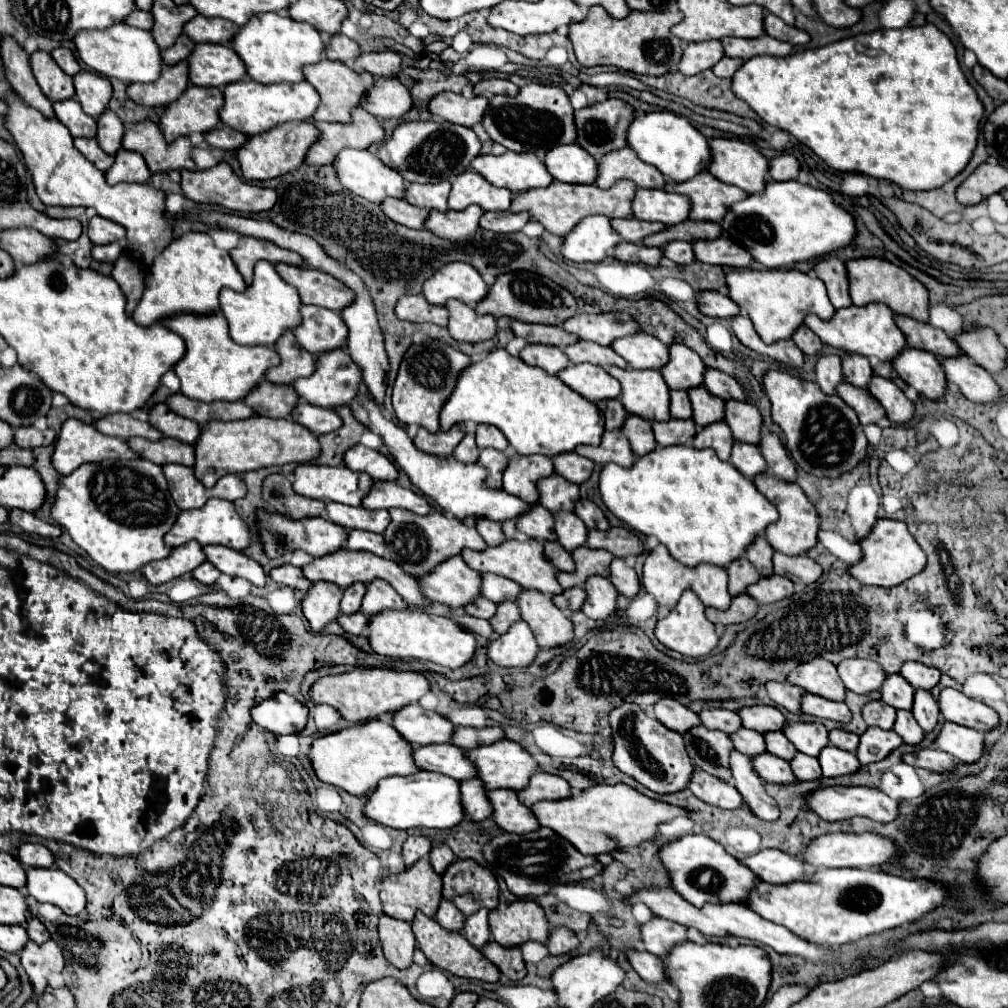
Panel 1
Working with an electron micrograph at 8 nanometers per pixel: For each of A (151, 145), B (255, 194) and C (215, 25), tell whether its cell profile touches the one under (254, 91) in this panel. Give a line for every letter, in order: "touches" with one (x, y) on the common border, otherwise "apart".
A: apart
B: apart
C: apart

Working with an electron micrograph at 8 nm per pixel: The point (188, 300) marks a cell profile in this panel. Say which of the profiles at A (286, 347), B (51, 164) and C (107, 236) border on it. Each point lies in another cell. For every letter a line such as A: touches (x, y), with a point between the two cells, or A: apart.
A: apart
B: touches (158, 253)
C: apart

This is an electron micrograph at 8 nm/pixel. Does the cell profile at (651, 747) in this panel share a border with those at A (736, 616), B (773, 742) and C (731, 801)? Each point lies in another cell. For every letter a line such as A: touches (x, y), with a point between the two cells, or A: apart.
A: apart
B: apart
C: touches (690, 775)

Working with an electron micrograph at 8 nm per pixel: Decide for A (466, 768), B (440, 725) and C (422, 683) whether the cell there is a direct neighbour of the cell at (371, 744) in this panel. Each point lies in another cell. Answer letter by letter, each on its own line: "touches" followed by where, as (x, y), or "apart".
A: touches (414, 759)
B: touches (402, 735)
C: touches (365, 721)

